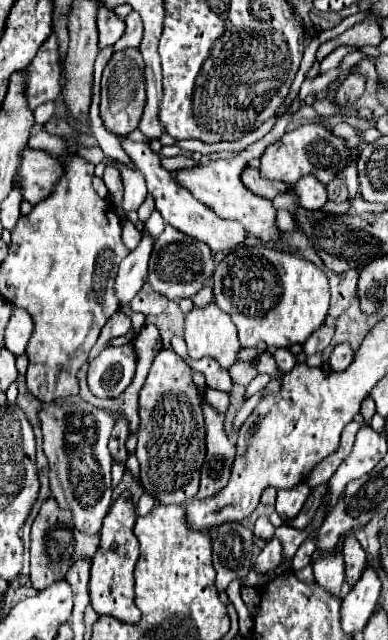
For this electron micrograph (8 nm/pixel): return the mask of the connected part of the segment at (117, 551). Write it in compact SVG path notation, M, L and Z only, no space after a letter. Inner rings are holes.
M123 493L109 513L103 519L101 527L101 543L91 563L91 583L89 583L89 595L91 595L91 607L97 615L111 615L123 623L139 623L141 611L135 605L135 593L133 593L133 569L139 559L139 541L133 535L135 527L135 507L131 503L131 493Z

